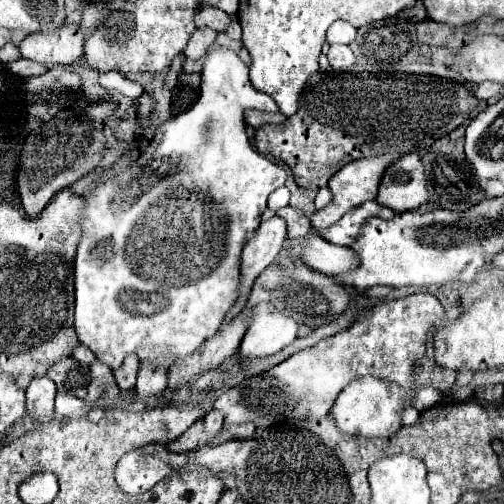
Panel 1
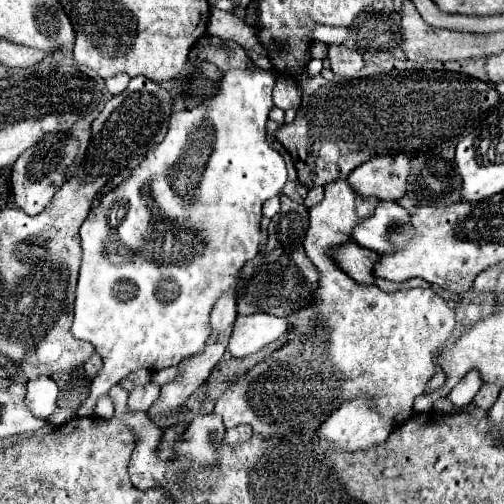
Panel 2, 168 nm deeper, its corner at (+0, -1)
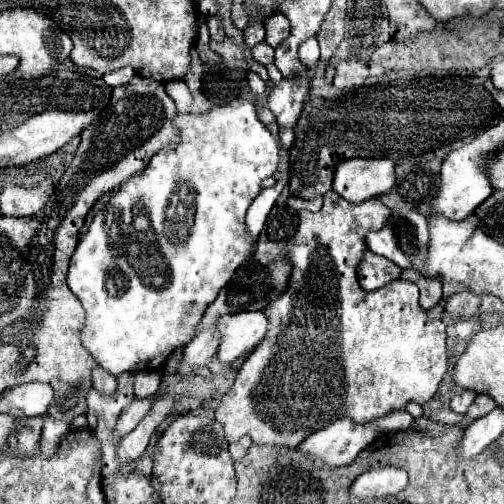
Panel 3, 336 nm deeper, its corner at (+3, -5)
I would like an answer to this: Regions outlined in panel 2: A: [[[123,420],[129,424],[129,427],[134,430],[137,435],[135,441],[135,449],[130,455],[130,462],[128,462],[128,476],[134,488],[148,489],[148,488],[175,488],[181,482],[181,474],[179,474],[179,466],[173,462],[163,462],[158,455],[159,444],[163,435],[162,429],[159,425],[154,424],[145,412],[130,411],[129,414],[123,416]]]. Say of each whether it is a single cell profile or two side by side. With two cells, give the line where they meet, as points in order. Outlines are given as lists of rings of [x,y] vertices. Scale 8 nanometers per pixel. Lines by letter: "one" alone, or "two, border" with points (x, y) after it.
A: one

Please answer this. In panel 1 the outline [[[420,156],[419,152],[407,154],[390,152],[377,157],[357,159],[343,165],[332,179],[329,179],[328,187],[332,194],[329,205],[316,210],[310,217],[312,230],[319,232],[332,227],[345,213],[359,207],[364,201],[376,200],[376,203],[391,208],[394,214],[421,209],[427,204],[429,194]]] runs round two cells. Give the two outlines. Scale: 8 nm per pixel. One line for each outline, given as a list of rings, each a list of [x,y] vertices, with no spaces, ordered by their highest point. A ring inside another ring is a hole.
[[[390,152],[385,155],[378,155],[377,157],[369,157],[357,159],[343,165],[332,179],[329,179],[329,190],[332,194],[332,199],[328,206],[324,209],[316,210],[313,216],[310,217],[312,230],[319,232],[328,227],[332,227],[339,219],[342,219],[345,213],[351,211],[355,207],[362,205],[364,201],[373,201],[377,198],[377,192],[381,177],[384,175],[384,169],[389,167],[390,163],[396,162],[400,154]]]
[[[419,152],[400,154],[396,162],[390,163],[389,167],[384,169],[384,175],[379,182],[376,203],[391,208],[394,214],[418,210],[427,204],[429,194],[426,186],[425,169],[420,156],[421,153]]]

